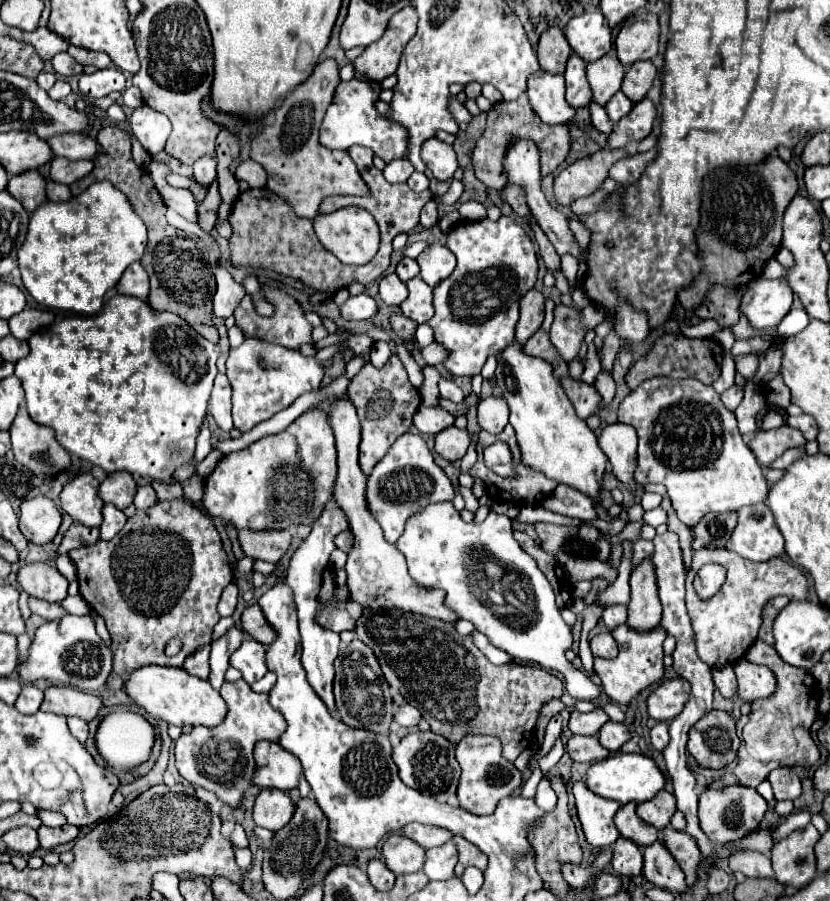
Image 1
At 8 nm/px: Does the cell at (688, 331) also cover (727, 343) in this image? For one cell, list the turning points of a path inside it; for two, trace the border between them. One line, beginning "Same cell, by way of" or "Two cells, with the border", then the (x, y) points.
Two cells, with the border (711, 338), (711, 335), (713, 335), (715, 331), (721, 331), (721, 329), (723, 328)

